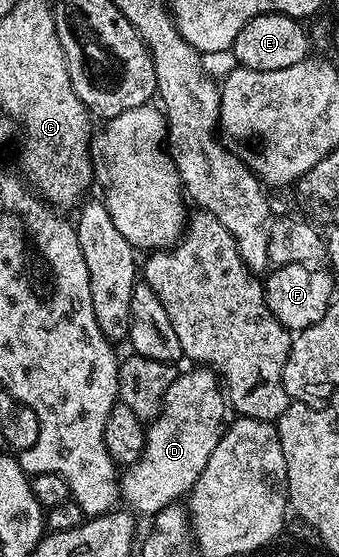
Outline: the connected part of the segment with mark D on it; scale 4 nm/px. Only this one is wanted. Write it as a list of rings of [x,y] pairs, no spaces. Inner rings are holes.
[[[189,367],[186,373],[178,372],[173,378],[171,387],[167,387],[165,398],[161,401],[161,411],[157,418],[148,422],[145,431],[145,450],[135,464],[128,466],[119,477],[119,497],[126,501],[134,514],[149,513],[155,515],[160,509],[180,502],[193,488],[199,475],[203,475],[203,467],[207,467],[207,459],[211,459],[211,451],[219,443],[223,426],[226,424],[227,397],[223,392],[222,382],[216,373],[208,367]]]

